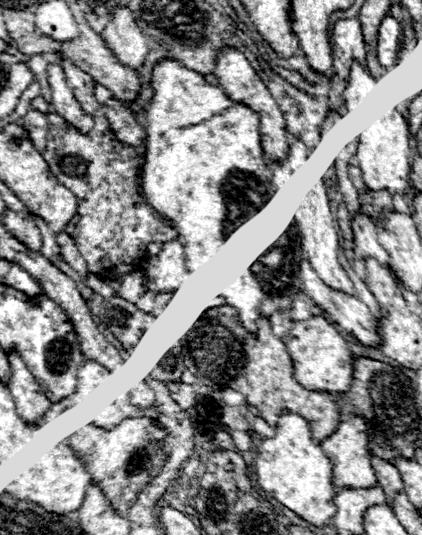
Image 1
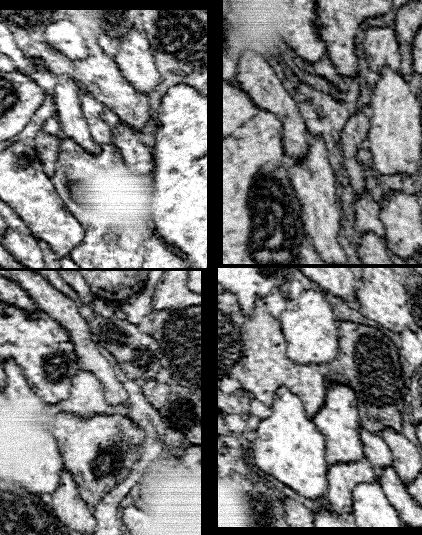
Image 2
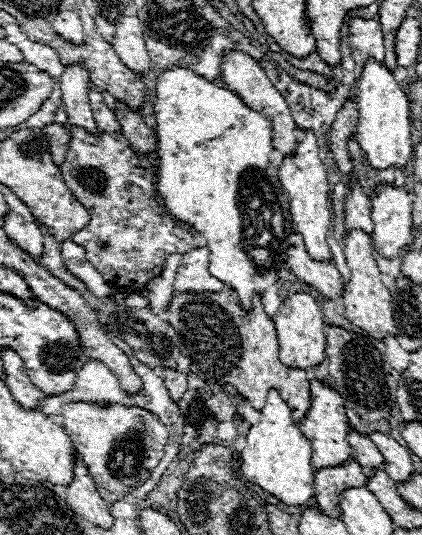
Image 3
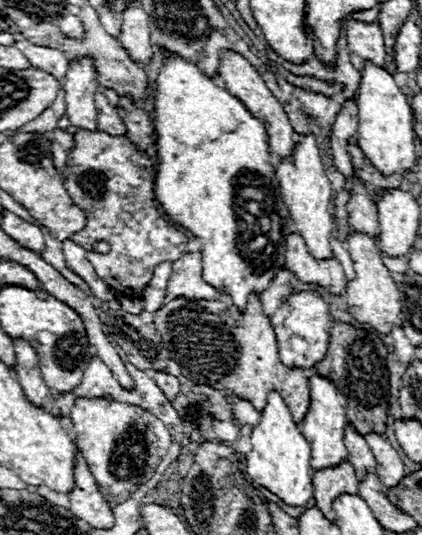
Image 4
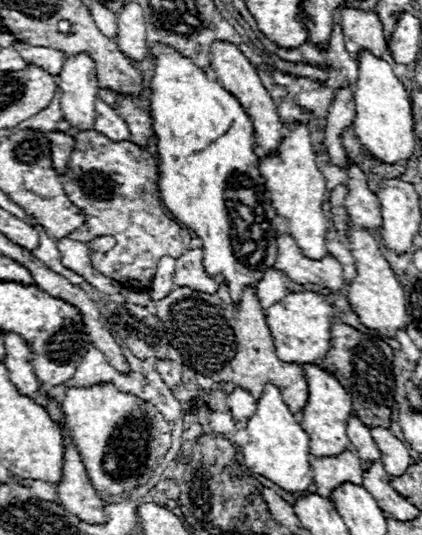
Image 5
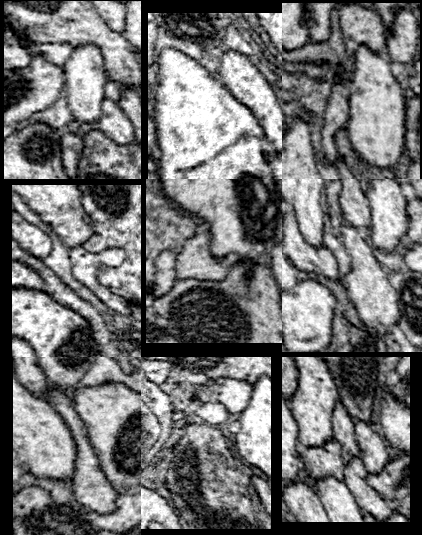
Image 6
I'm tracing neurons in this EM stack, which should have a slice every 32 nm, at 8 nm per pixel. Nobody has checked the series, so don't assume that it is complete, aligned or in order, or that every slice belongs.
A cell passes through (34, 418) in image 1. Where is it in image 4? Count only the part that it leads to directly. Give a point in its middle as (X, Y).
(29, 373)

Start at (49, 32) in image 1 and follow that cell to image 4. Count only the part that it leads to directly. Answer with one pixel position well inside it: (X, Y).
(72, 26)

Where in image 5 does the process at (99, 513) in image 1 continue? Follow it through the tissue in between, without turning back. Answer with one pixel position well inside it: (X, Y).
(78, 496)

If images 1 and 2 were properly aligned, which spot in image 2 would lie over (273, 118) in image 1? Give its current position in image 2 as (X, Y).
(296, 125)

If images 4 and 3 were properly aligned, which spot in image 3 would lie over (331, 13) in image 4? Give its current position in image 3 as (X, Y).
(332, 4)

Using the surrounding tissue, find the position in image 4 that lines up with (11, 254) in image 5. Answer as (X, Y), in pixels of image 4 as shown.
(16, 254)

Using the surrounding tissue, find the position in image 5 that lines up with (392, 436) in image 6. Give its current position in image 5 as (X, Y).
(412, 437)

